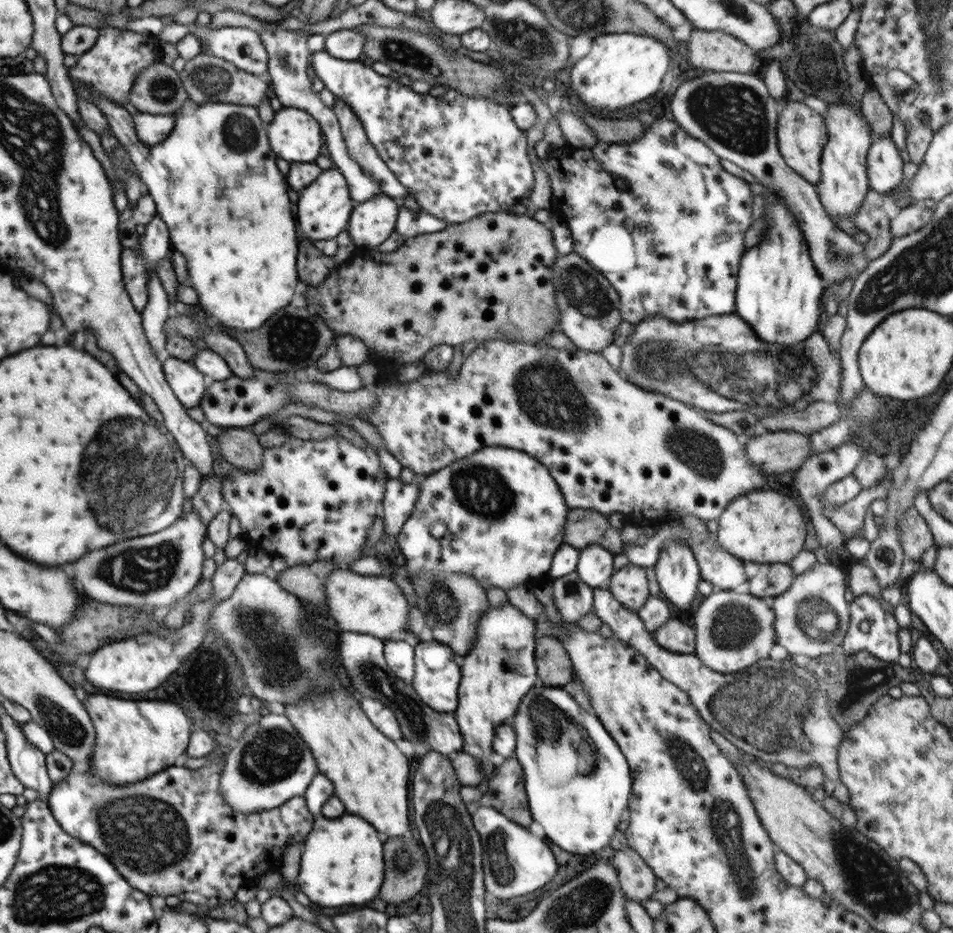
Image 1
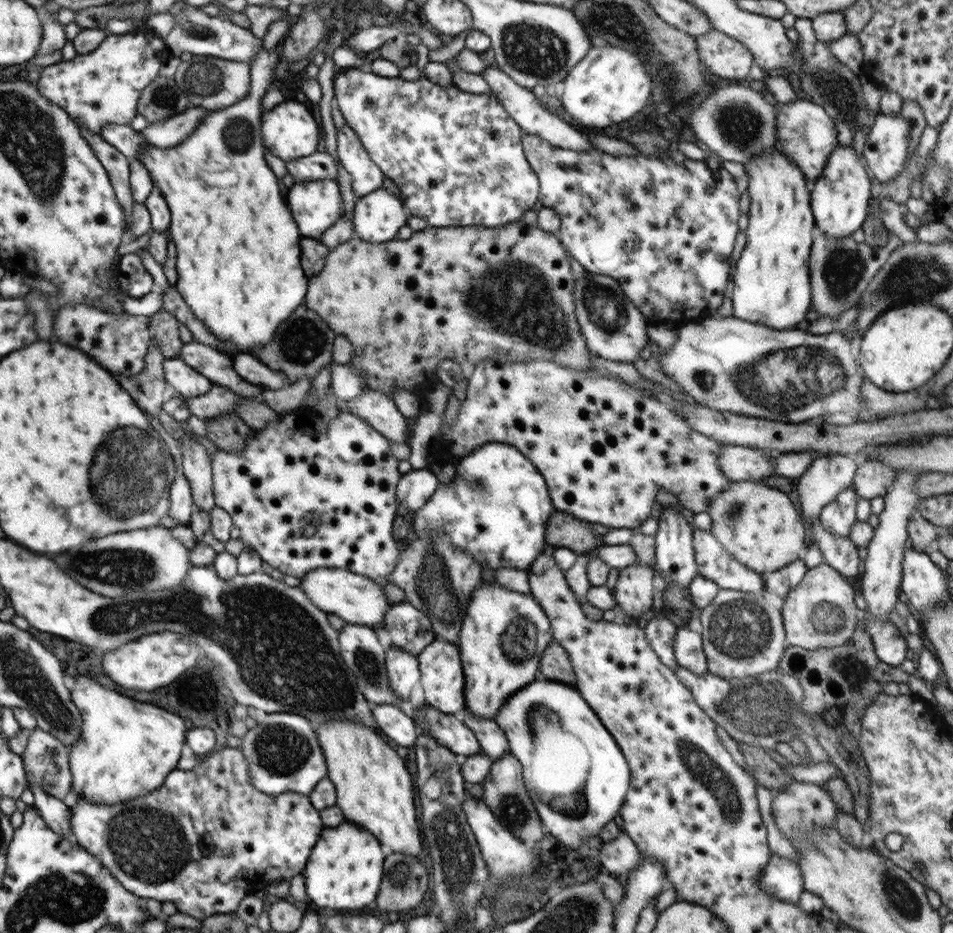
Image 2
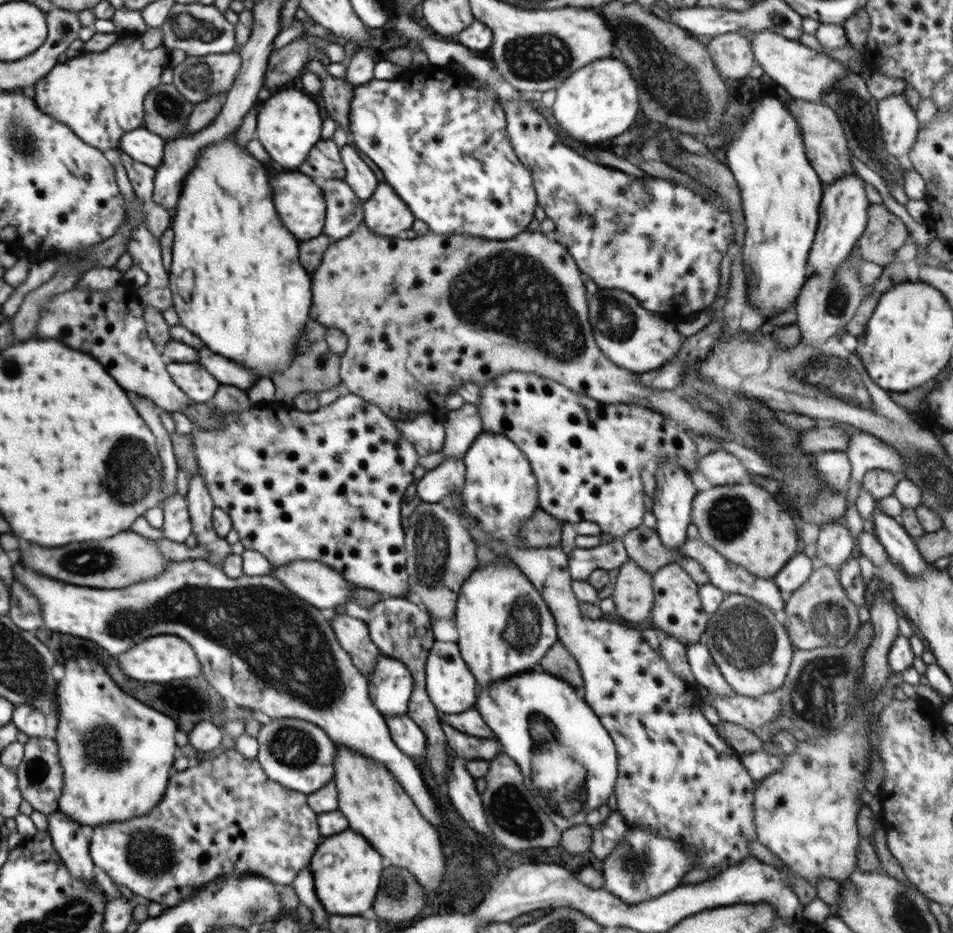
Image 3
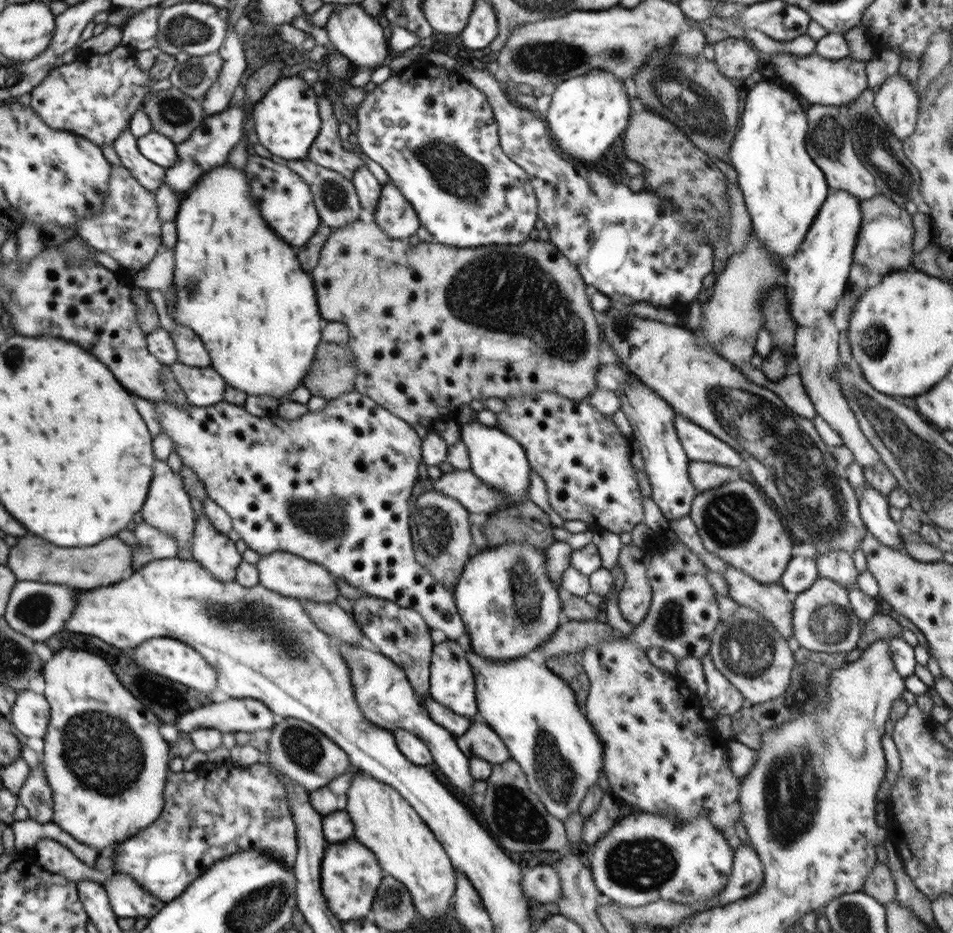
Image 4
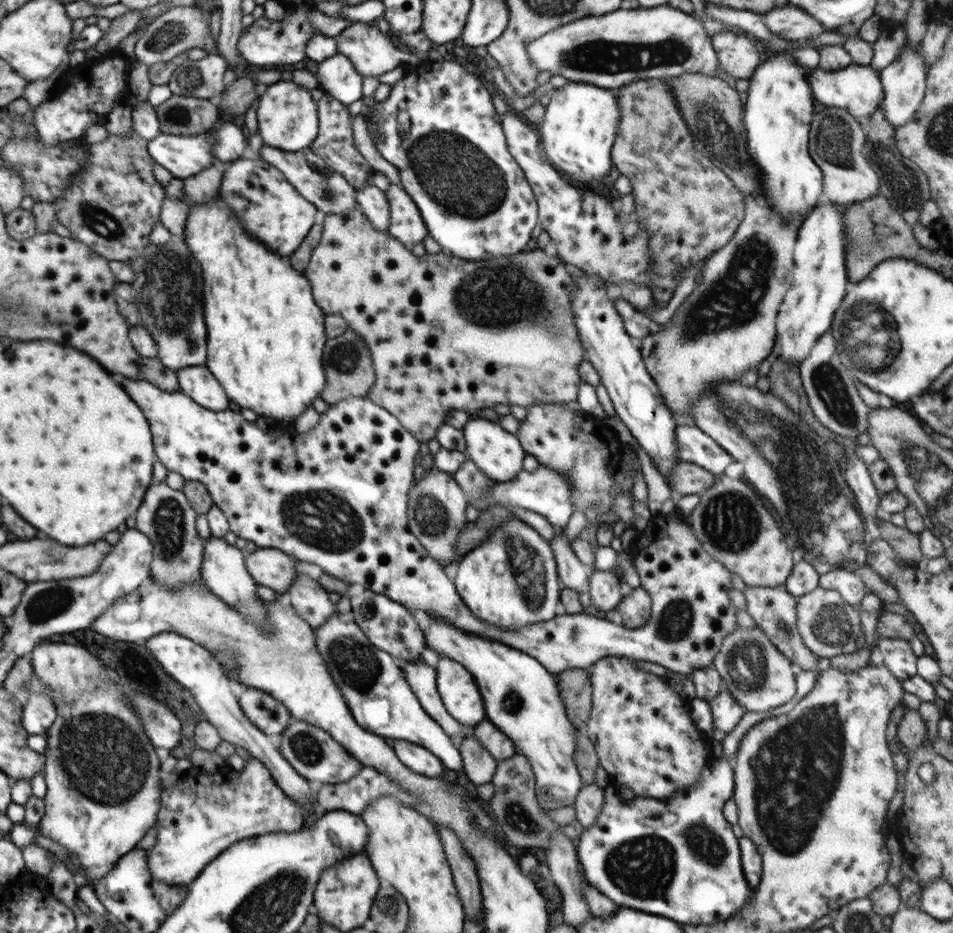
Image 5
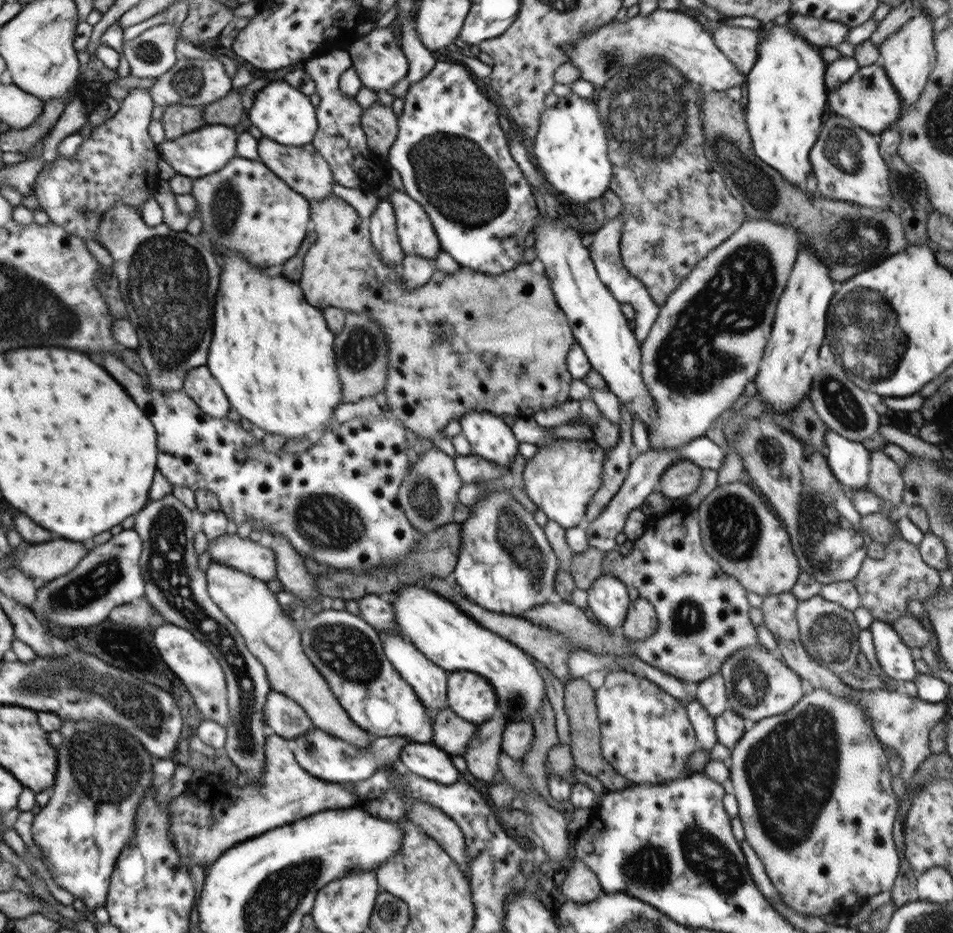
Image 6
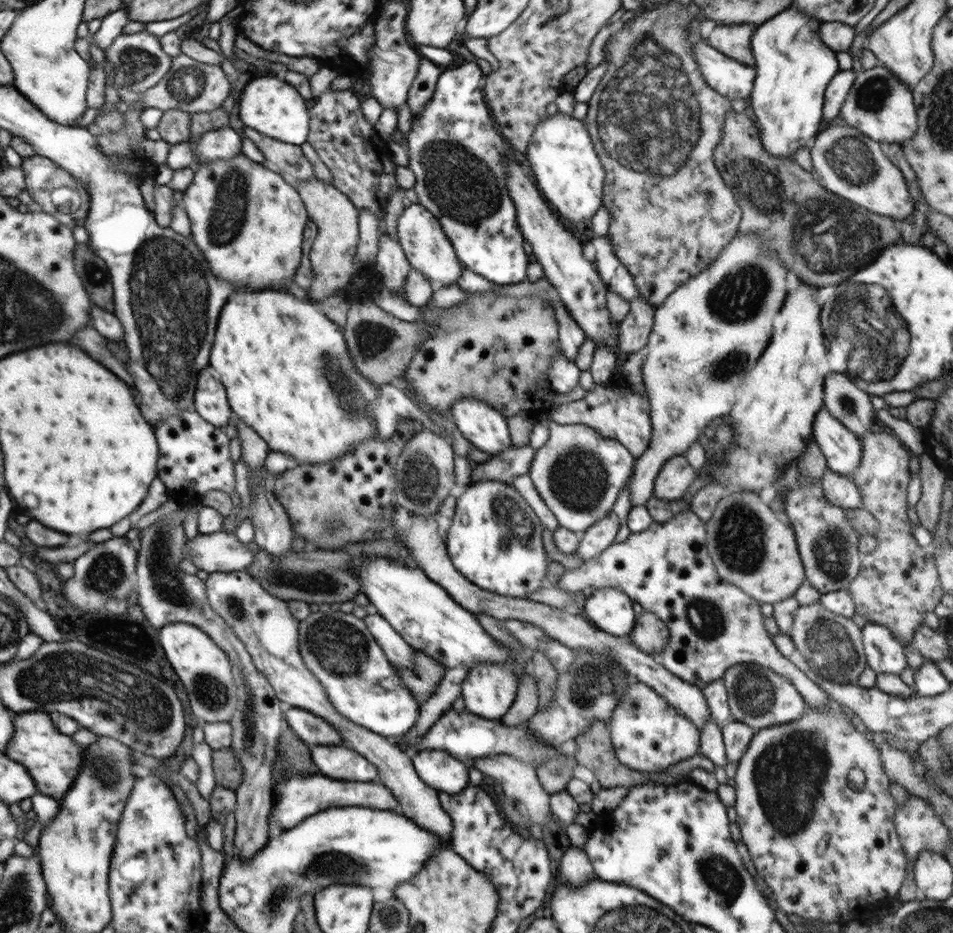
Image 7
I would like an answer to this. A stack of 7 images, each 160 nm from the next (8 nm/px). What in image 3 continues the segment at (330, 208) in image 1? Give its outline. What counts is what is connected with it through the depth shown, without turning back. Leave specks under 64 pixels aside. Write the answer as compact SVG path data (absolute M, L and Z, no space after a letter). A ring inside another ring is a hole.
M284 170L270 180L274 192L274 206L282 224L301 242L323 234L326 203L317 180L299 170Z

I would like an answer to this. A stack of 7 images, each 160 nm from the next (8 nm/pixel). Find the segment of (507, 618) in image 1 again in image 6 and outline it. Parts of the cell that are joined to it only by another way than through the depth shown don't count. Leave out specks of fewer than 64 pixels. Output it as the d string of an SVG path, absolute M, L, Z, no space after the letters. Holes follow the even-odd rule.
M486 493L470 507L470 515L461 523L461 546L451 579L463 588L467 598L489 611L522 618L523 612L548 603L555 591L555 578L560 569L559 560L548 542L544 527L535 519L529 507L510 493Z

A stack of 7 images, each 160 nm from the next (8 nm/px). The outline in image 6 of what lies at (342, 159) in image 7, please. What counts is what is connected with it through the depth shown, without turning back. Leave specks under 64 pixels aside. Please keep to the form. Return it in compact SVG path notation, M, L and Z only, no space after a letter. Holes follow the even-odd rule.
M348 50L325 52L305 62L305 71L315 82L315 93L320 97L316 106L317 131L312 139L314 148L322 155L333 172L333 179L346 188L363 189L377 184L383 178L386 160L380 159L367 145L366 135L361 125L363 108L355 98L340 92L340 75L352 66Z

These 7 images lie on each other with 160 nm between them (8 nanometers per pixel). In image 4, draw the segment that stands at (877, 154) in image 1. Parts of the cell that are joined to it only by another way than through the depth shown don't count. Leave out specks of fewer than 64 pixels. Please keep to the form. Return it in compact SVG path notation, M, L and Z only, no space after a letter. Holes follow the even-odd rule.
M900 73L884 81L875 97L875 108L900 142L908 138L916 128L919 101L915 84Z

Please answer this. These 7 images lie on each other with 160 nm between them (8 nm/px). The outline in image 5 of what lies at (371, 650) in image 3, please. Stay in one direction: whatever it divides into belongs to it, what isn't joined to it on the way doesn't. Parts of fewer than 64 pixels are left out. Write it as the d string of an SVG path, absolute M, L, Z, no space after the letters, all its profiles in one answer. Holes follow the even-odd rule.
M302 572L287 590L295 613L302 617L312 628L324 624L336 614L336 605L328 599L329 591Z

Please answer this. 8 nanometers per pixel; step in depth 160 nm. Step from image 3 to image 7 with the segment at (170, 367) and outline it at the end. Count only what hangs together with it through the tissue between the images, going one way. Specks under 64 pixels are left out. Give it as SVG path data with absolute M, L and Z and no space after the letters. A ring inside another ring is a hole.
M208 368L198 373L194 404L194 410L212 426L225 428L228 420L234 416L225 386L214 378Z

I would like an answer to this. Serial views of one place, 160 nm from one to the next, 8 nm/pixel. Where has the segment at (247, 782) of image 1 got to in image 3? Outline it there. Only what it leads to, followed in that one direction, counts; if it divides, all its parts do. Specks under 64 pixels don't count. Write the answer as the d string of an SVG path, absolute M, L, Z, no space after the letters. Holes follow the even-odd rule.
M275 718L269 724L262 724L257 738L259 751L255 758L264 769L266 778L288 788L296 790L307 796L322 789L328 782L334 779L334 759L337 753L337 746L330 737L315 724L300 720L299 718Z

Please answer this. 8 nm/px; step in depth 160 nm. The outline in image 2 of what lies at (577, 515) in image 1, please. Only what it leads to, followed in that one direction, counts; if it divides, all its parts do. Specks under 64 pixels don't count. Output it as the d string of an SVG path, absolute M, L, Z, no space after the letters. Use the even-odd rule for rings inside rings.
M556 511L548 519L545 541L554 548L572 549L578 555L606 545L591 525L592 523L579 520L565 511Z

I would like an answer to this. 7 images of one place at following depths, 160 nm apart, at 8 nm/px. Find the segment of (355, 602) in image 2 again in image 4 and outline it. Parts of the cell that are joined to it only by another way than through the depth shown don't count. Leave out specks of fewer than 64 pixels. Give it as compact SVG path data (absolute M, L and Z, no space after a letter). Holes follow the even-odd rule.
M276 551L262 555L255 564L259 575L259 584L290 598L304 599L312 602L334 602L339 595L336 578L328 573L324 566L307 561L295 554Z

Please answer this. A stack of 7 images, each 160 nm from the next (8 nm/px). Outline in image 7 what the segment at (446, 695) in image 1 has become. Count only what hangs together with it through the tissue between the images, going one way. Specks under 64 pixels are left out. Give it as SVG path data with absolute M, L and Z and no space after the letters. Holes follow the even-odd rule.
M478 663L461 683L465 710L493 721L508 712L519 687L516 674L498 663Z

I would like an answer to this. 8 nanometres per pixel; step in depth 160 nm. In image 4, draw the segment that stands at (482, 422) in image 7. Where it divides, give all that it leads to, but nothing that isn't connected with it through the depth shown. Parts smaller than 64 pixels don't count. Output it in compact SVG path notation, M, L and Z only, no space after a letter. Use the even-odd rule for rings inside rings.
M473 421L460 427L461 438L469 452L471 471L484 483L498 489L505 500L499 504L499 508L491 514L502 509L507 509L520 502L521 496L528 491L530 486L530 463L524 448L514 438L504 434L496 427L484 426L482 423Z

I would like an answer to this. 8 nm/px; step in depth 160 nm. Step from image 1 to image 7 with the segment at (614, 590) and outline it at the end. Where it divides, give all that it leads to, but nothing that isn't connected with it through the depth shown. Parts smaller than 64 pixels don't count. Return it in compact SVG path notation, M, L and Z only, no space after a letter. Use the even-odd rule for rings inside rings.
M644 610L640 619L635 620L628 636L642 652L657 658L667 647L670 633L665 621L654 613Z

